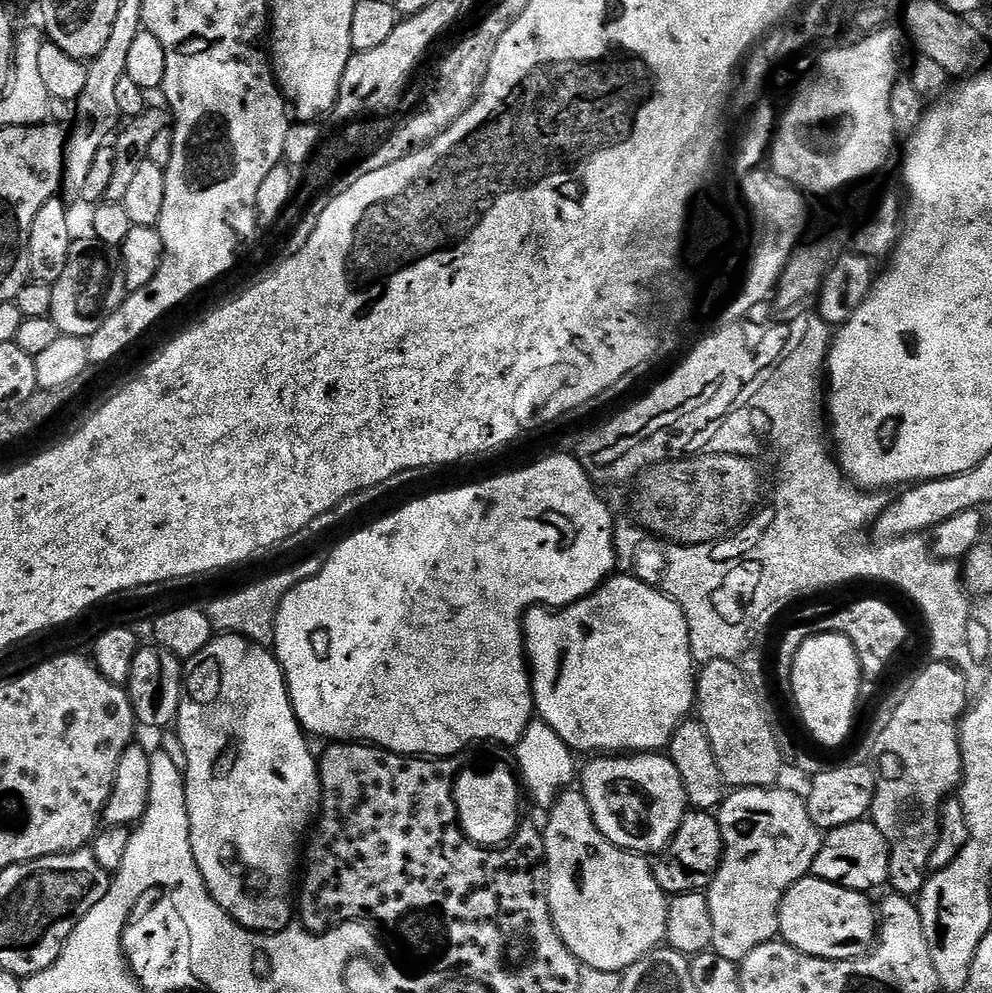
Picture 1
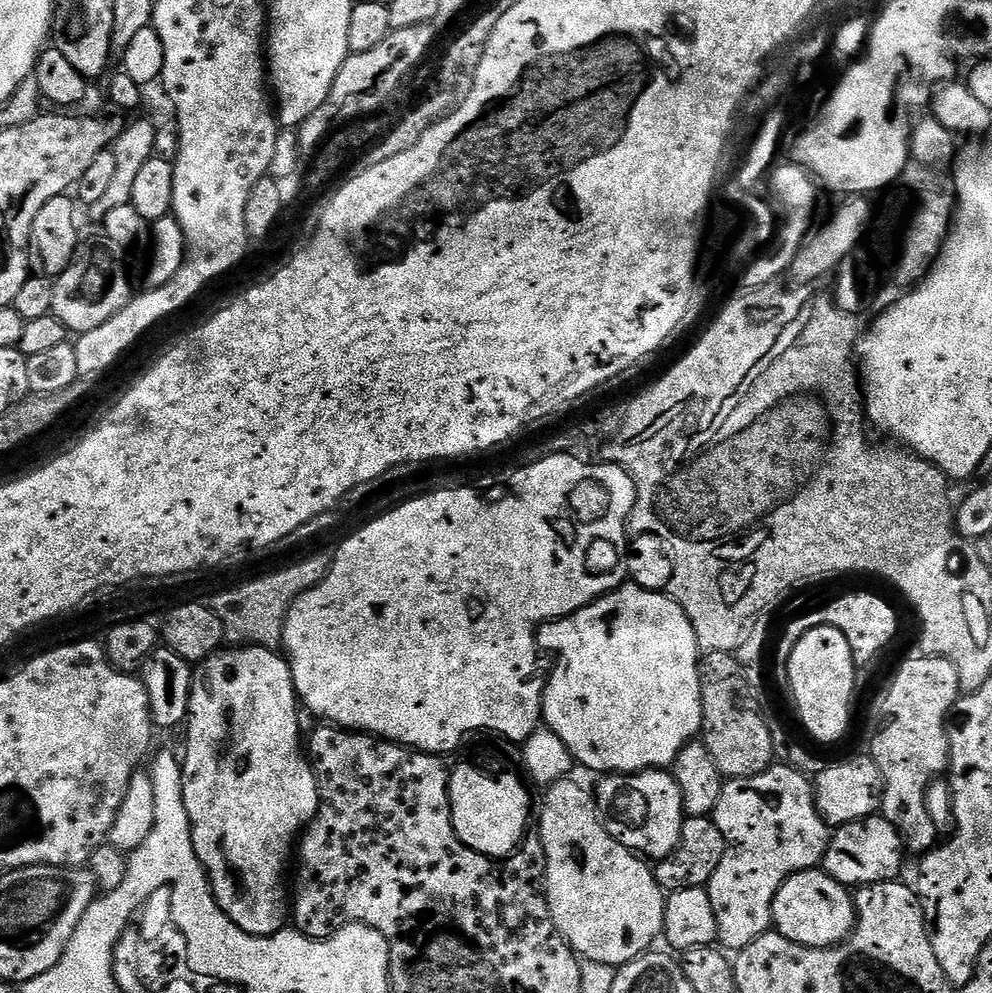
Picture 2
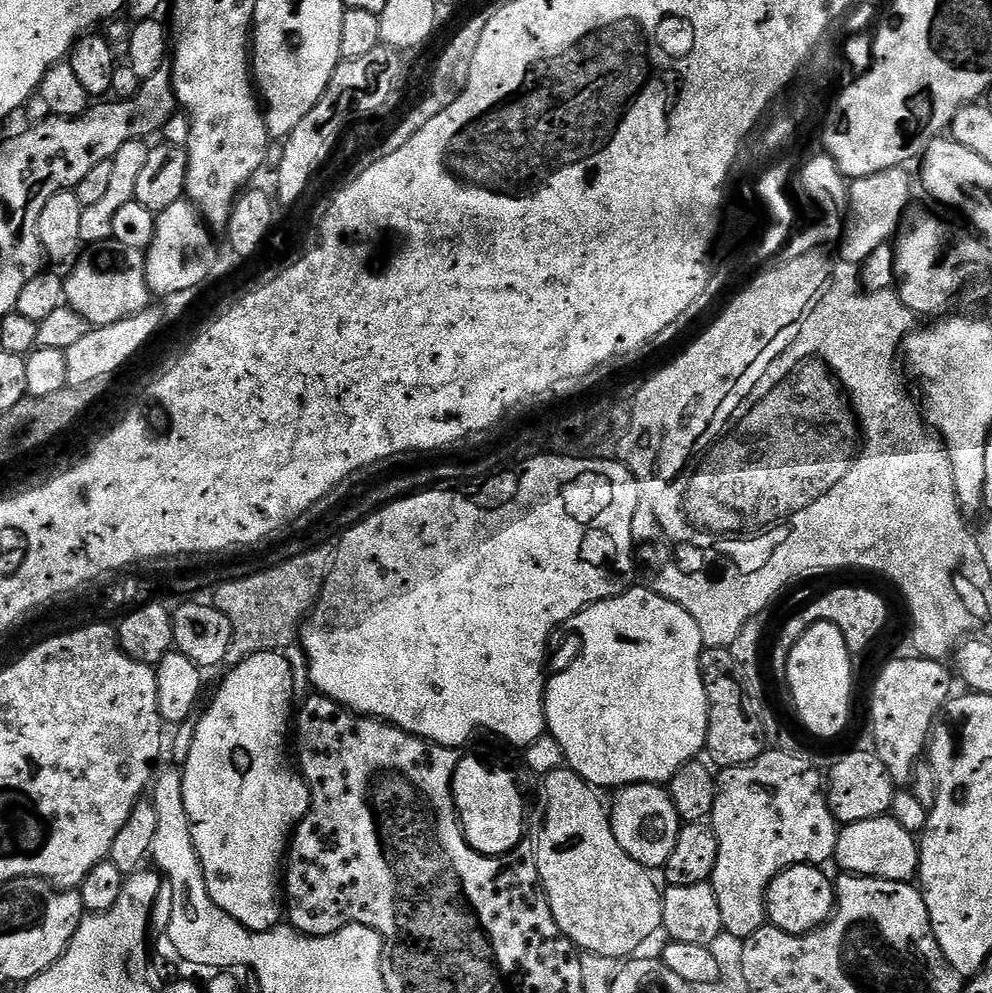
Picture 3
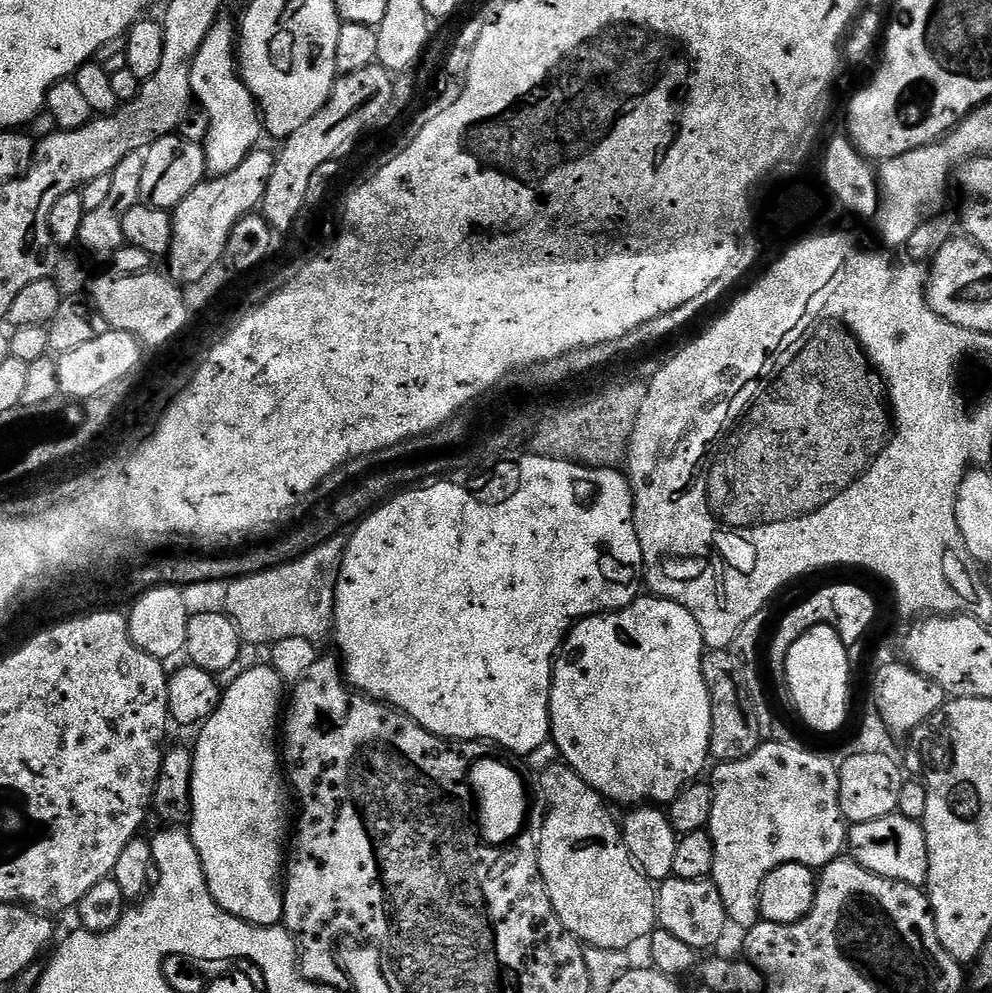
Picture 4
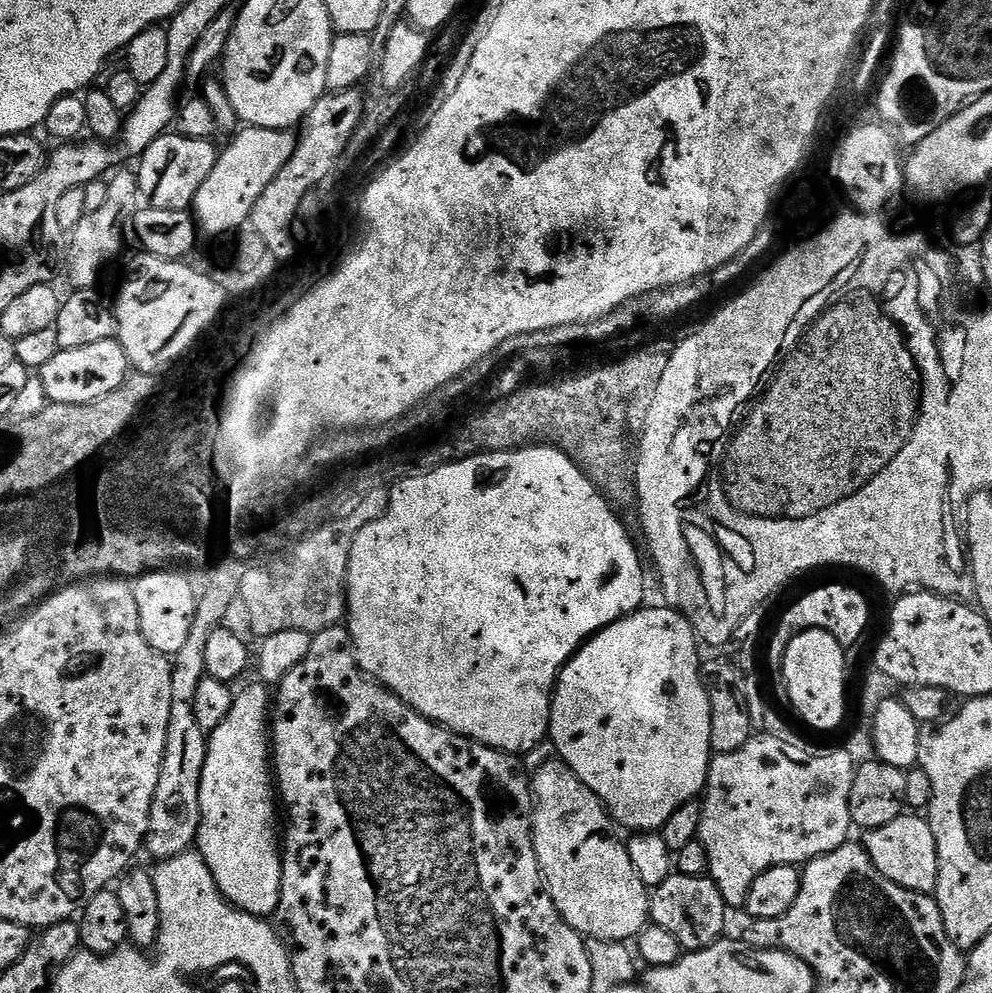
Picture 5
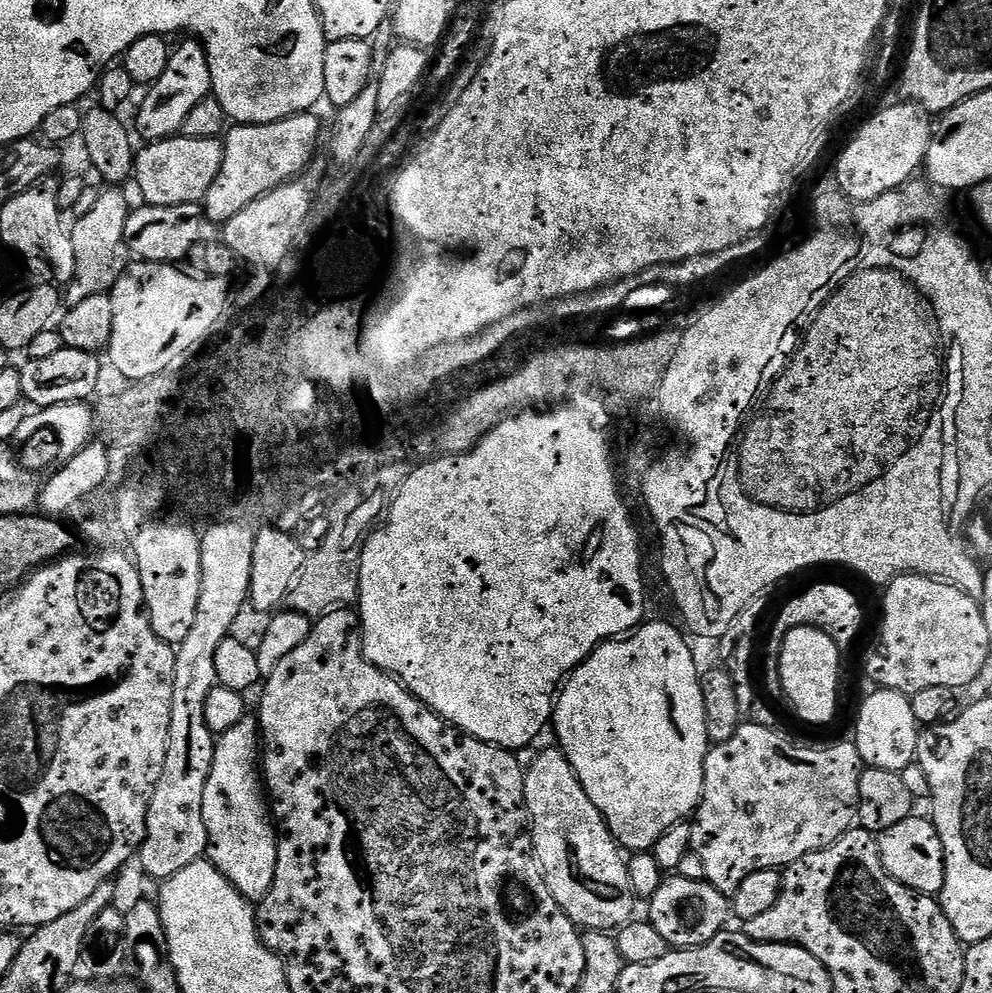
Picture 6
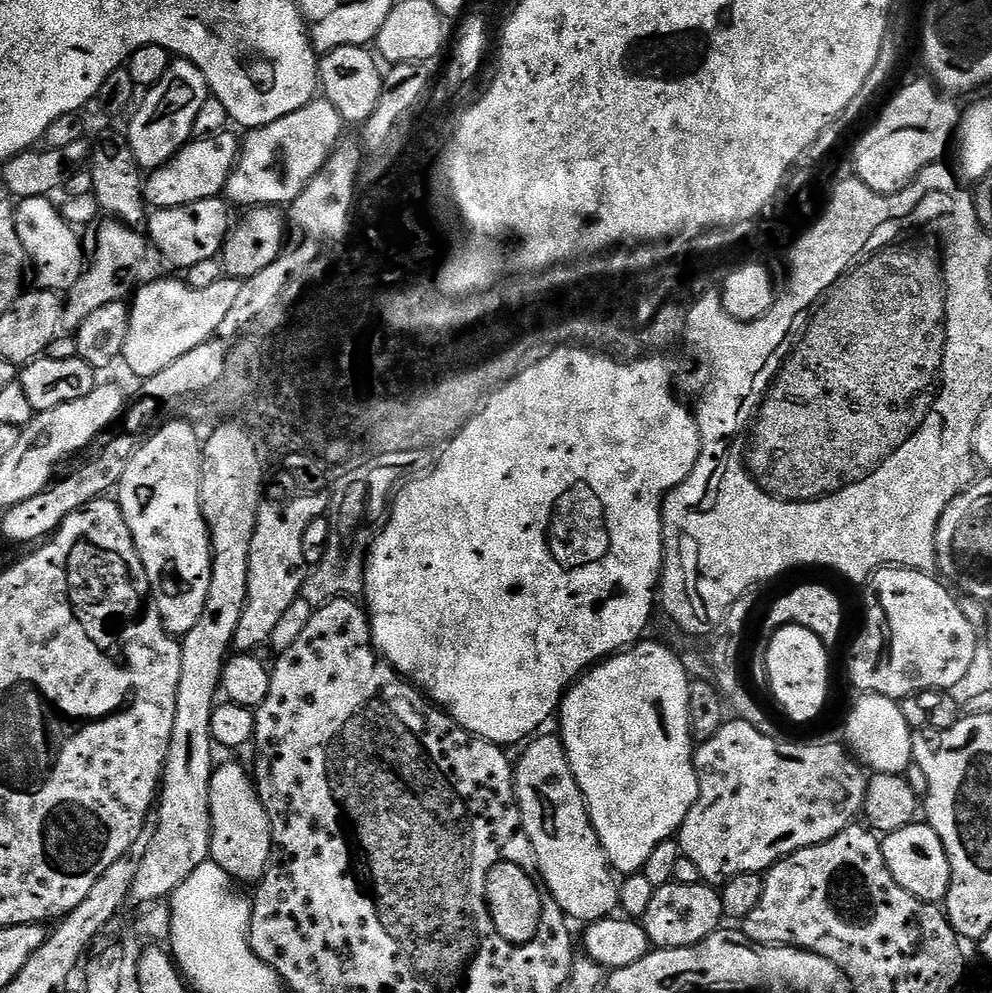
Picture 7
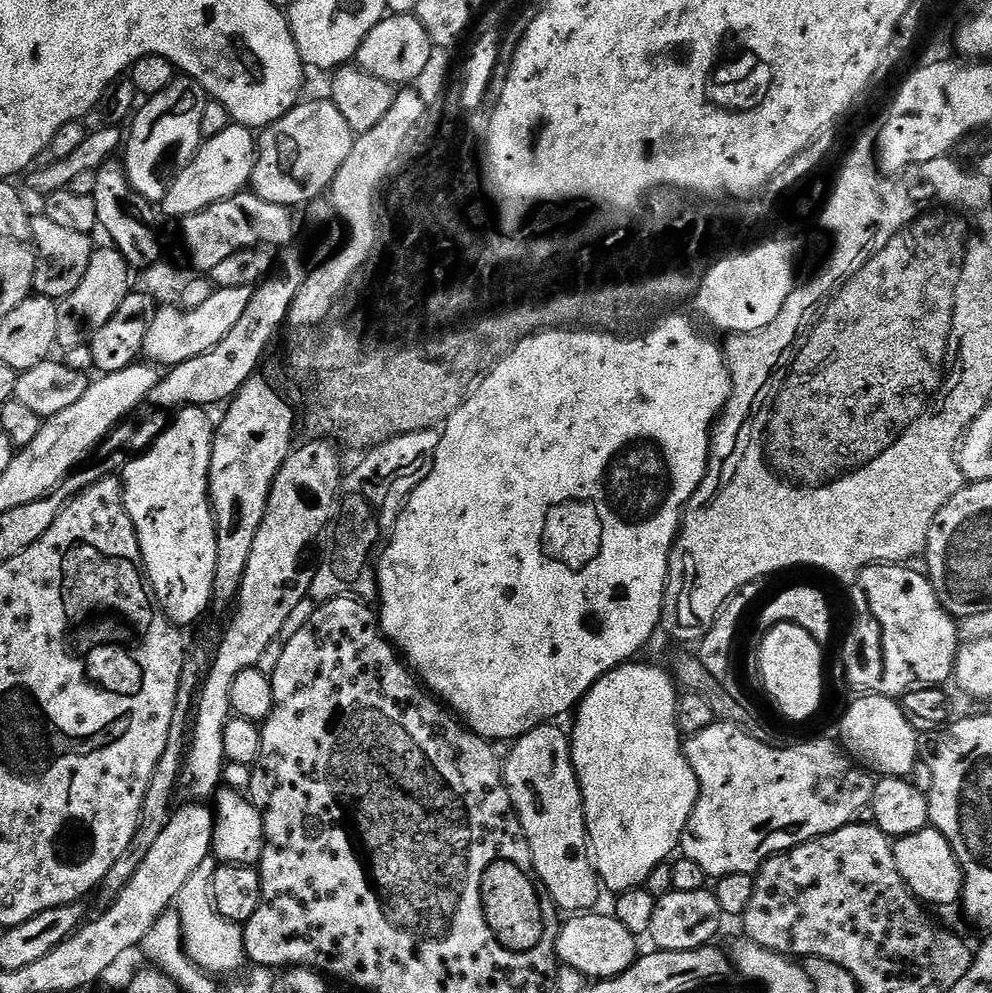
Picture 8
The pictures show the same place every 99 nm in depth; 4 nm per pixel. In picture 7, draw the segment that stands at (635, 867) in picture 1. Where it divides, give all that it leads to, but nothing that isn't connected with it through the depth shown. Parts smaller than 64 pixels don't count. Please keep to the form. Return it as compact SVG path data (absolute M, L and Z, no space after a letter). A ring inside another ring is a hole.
M556 734L544 735L537 735L527 745L525 754L514 766L516 797L520 803L524 829L534 846L536 861L548 892L554 898L554 902L558 902L565 916L573 921L584 920L583 922L609 919L620 906L621 881L614 875L600 845L598 834L590 822L588 808L584 805L584 795L574 778L568 756L564 752L564 741Z

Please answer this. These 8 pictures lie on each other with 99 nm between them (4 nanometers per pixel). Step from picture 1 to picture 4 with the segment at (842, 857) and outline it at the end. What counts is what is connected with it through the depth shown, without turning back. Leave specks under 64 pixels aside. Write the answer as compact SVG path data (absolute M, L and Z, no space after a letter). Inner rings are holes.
M893 814L886 818L878 818L874 822L853 824L848 829L846 848L851 859L882 878L917 886L923 885L928 879L928 851L924 830L919 820Z

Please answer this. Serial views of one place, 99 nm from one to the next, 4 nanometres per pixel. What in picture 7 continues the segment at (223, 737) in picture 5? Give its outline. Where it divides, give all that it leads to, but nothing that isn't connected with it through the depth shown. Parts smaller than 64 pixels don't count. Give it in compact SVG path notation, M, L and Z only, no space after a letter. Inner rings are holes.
M224 764L215 769L210 782L210 814L212 815L212 851L210 859L233 881L252 880L258 882L264 877L268 863L272 857L272 823L266 814L266 806L262 806L260 795L256 789L253 777L240 764Z

